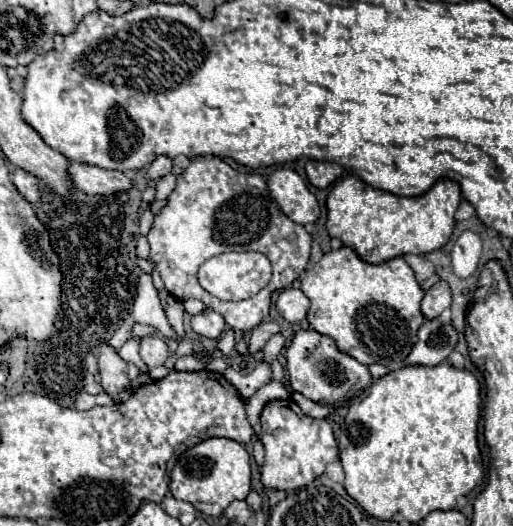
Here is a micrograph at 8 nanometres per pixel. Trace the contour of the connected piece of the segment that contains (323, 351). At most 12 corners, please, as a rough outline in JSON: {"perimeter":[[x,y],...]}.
{"perimeter":[[312,329],[286,361],[290,385],[336,405],[370,383],[368,367]]}

